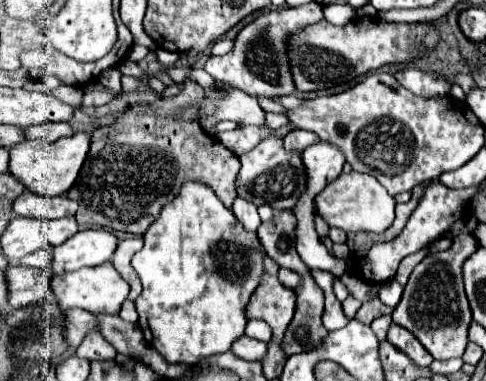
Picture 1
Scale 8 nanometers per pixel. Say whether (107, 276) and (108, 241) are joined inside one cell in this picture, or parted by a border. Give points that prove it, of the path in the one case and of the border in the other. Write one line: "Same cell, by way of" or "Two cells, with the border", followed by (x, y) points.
Two cells, with the border (54, 274), (60, 275), (66, 272), (76, 271), (85, 267), (96, 267), (102, 265), (103, 263), (106, 263), (107, 261), (112, 260)

